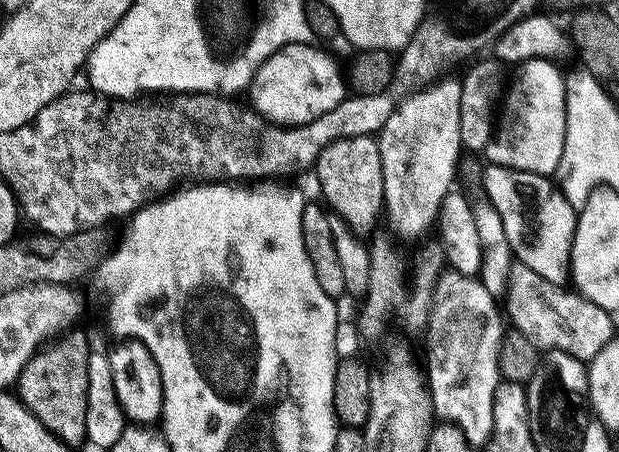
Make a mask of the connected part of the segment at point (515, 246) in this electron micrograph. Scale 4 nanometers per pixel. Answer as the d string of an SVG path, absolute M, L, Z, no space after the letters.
M489 164L486 167L484 195L495 212L499 212L499 220L503 220L503 232L509 241L512 257L527 264L531 272L539 272L543 280L564 283L571 274L578 211L562 196L552 177L506 166Z

